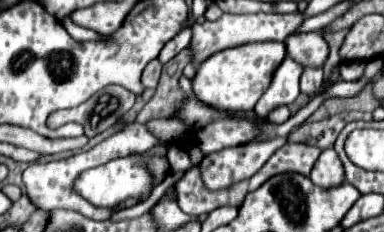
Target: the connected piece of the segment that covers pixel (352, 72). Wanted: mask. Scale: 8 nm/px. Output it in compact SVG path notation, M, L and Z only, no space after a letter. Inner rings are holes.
M348 62L340 66L340 76L344 80L358 80L366 68L366 62Z

